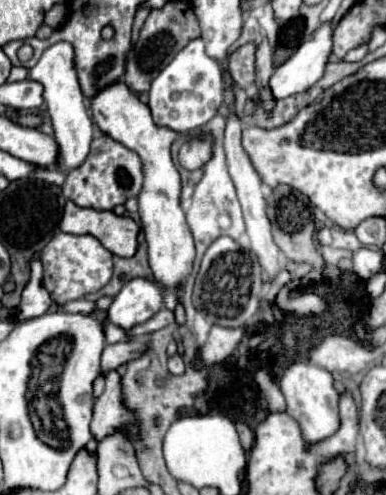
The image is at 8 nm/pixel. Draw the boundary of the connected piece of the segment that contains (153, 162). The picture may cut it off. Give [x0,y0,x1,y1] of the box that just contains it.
[92,81,194,287]

